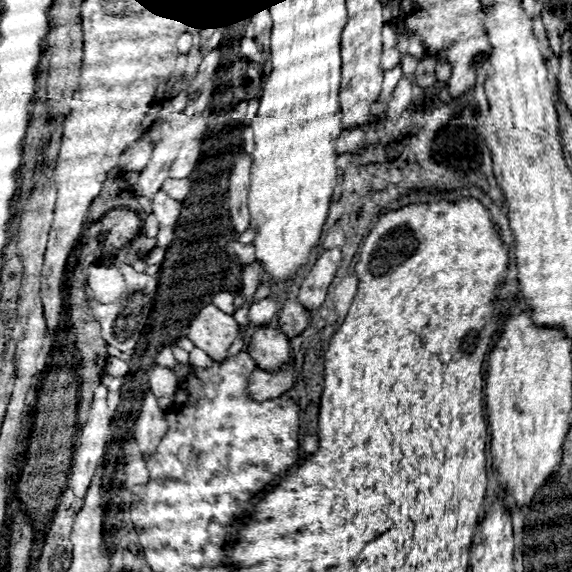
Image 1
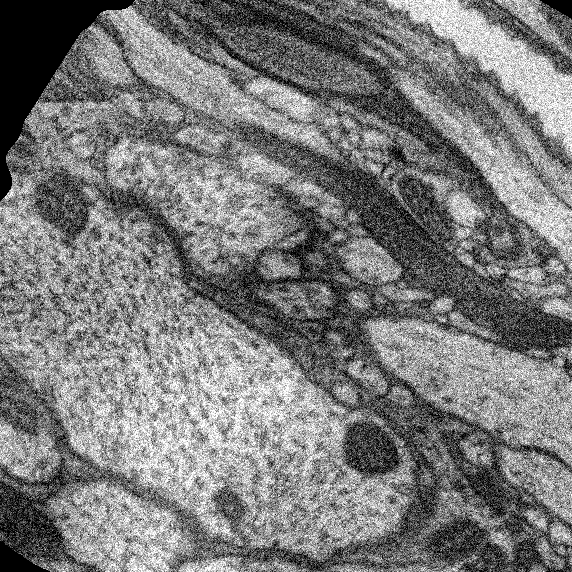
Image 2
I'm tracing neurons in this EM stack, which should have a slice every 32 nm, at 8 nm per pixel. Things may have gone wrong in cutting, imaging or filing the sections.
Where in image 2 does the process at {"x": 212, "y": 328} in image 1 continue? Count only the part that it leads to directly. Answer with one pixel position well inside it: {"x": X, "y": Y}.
{"x": 365, "y": 258}

